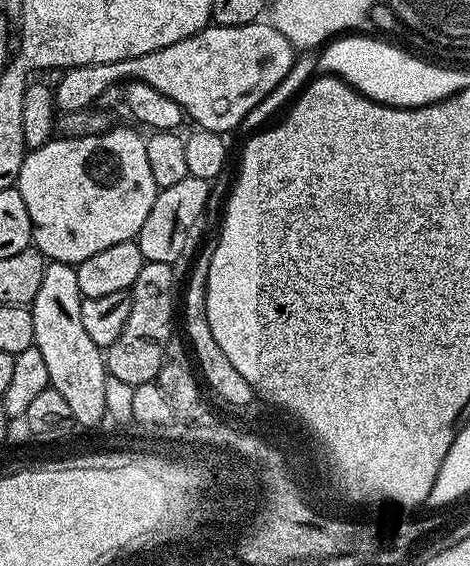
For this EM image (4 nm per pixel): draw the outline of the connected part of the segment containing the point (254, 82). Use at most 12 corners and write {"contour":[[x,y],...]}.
{"contour":[[270,22],[208,25],[125,61],[69,67],[60,112],[138,81],[228,133],[289,73]]}

